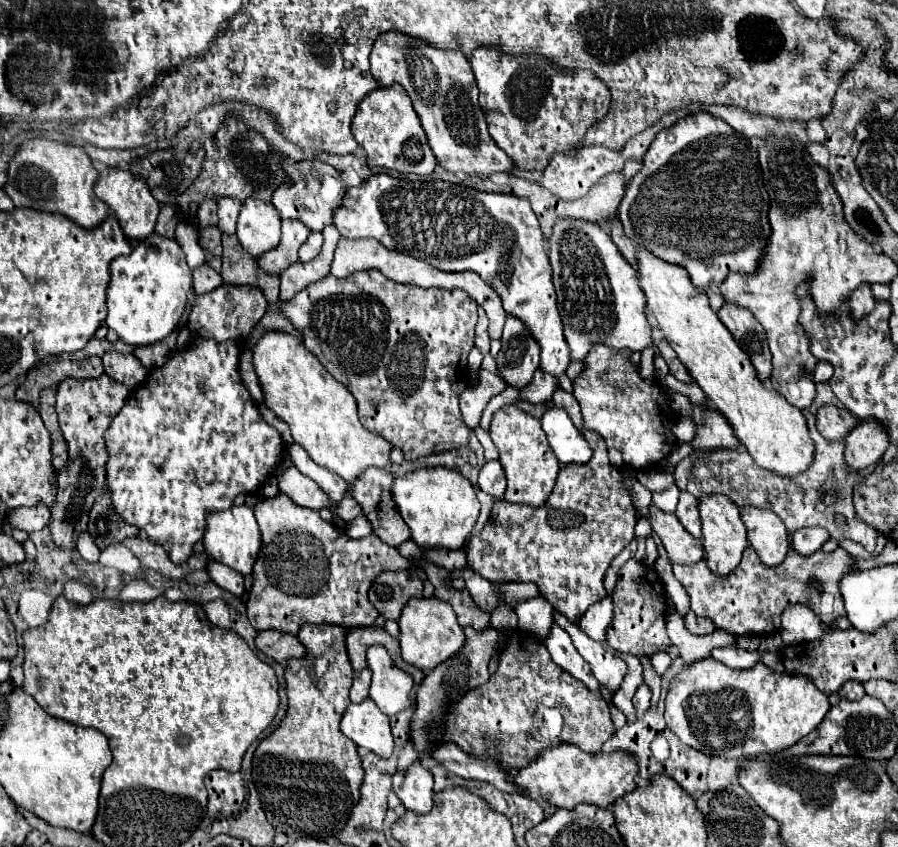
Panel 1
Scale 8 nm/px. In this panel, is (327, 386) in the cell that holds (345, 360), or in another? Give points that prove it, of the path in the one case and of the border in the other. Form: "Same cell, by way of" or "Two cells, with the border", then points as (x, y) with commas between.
Two cells, with the border (307, 347), (317, 357), (317, 360), (323, 364), (325, 370), (335, 380), (344, 384), (351, 391), (351, 394), (355, 396), (358, 412)

